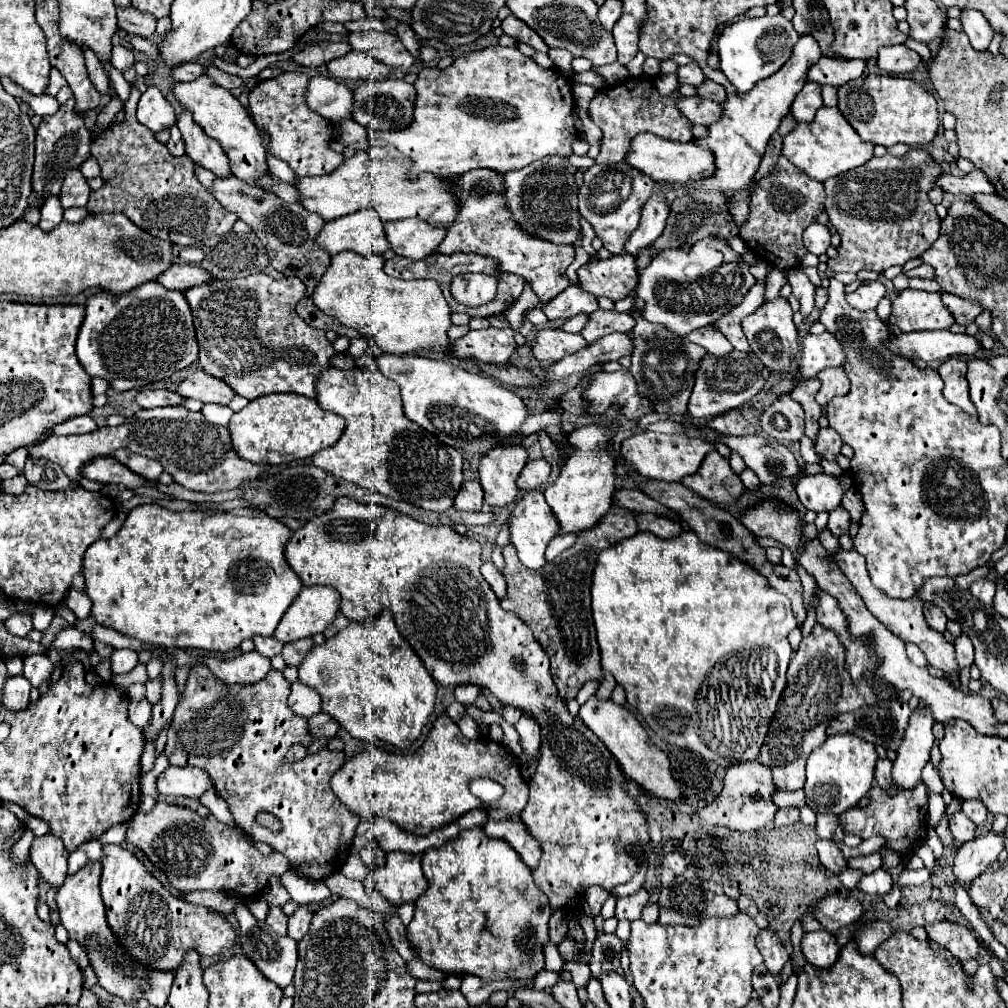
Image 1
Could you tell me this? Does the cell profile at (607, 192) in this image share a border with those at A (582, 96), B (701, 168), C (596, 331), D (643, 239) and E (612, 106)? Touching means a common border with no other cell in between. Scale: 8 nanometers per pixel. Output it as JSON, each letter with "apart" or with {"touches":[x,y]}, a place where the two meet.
{"A":"apart","B":{"touches":[640,171]},"C":"apart","D":{"touches":[640,217]},"E":{"touches":[610,163]}}

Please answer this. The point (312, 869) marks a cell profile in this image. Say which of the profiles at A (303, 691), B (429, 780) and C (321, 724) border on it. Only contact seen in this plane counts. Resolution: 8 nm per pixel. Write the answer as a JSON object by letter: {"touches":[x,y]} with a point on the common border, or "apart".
{"A":{"touches":[289,707]},"B":{"touches":[339,797]},"C":{"touches":[309,729]}}

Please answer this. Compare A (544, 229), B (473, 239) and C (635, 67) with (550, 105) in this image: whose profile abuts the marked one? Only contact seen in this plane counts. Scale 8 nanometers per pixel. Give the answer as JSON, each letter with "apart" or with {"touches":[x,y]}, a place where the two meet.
{"A":{"touches":[535,161]},"B":{"touches":[476,170]},"C":"apart"}

